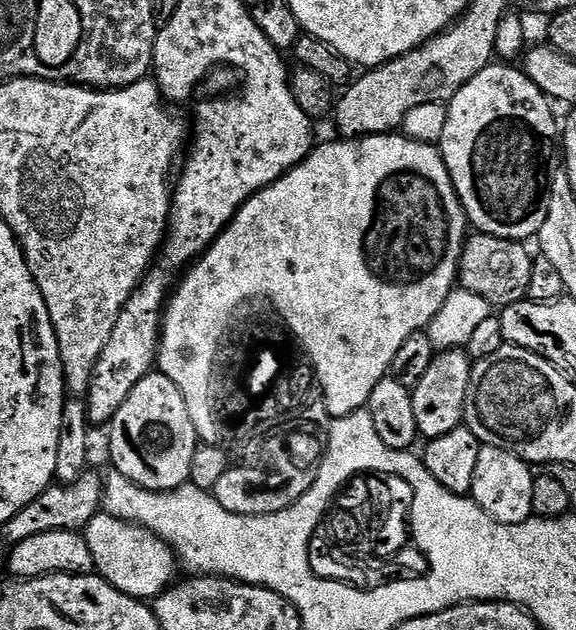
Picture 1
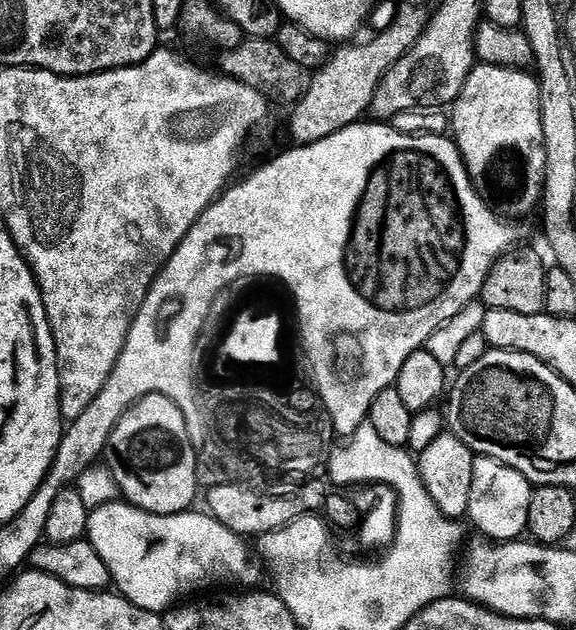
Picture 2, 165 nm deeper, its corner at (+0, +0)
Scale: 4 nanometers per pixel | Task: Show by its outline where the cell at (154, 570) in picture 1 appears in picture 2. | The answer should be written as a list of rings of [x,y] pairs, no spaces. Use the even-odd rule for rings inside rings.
[[[127,502],[104,504],[101,508],[93,508],[88,514],[88,530],[86,538],[98,550],[98,558],[106,562],[106,570],[110,570],[115,591],[147,612],[157,614],[183,601],[191,592],[200,592],[203,588],[212,588],[215,584],[224,584],[233,580],[240,586],[252,586],[260,576],[260,568],[248,549],[249,541],[243,536],[234,534],[222,522],[218,522],[207,511],[189,510],[173,516],[159,516],[134,507]]]

